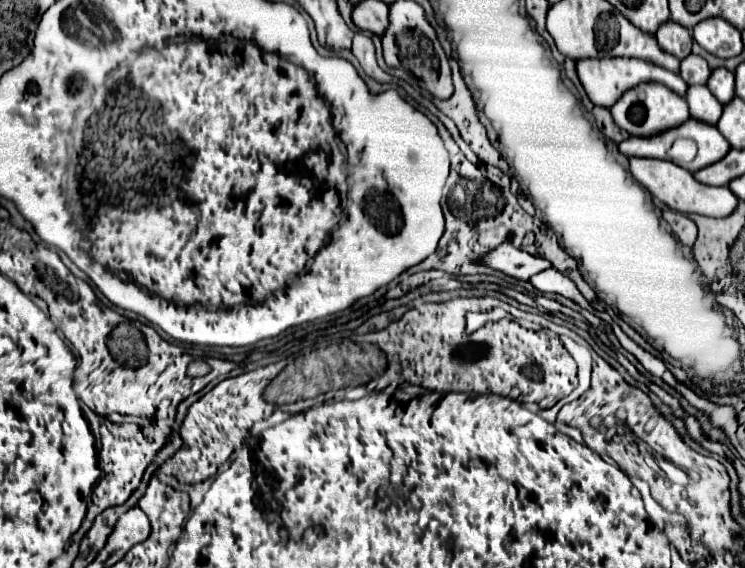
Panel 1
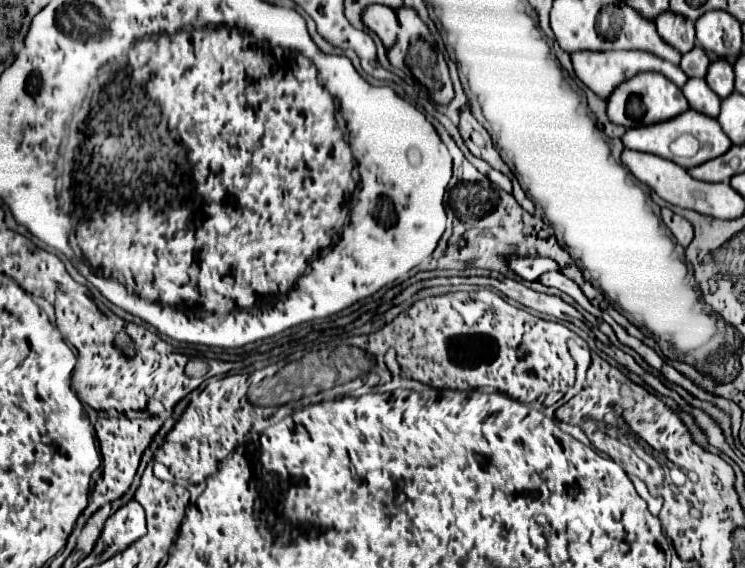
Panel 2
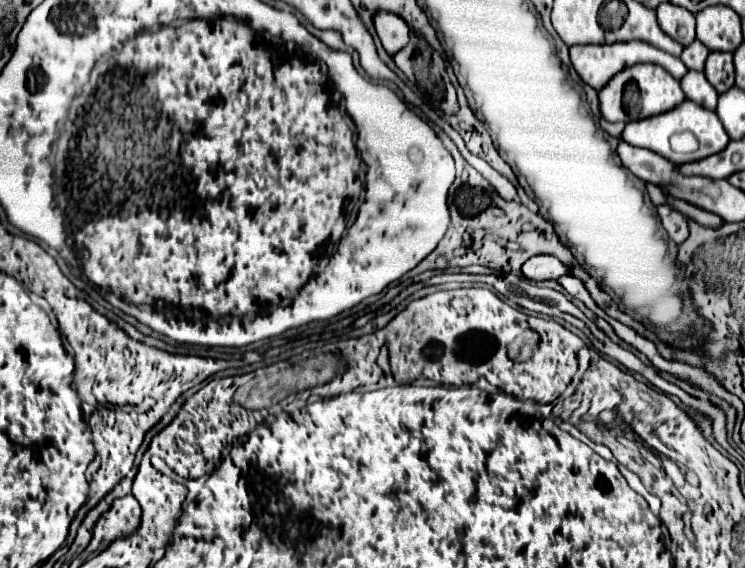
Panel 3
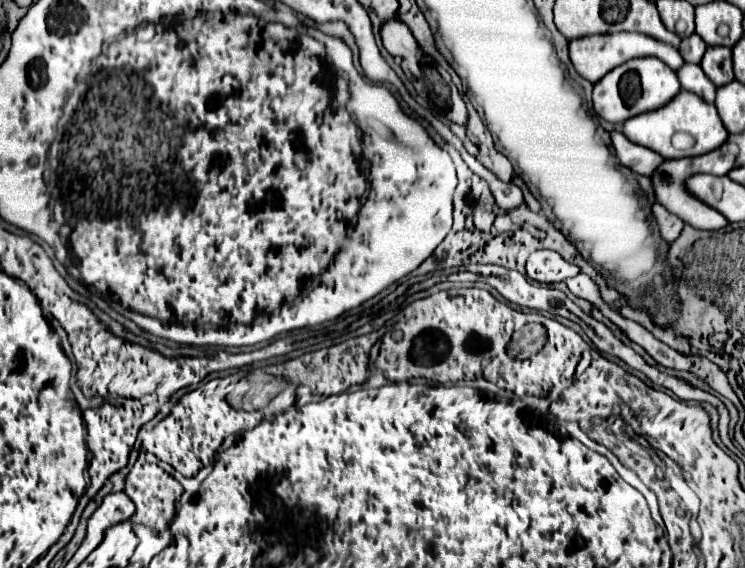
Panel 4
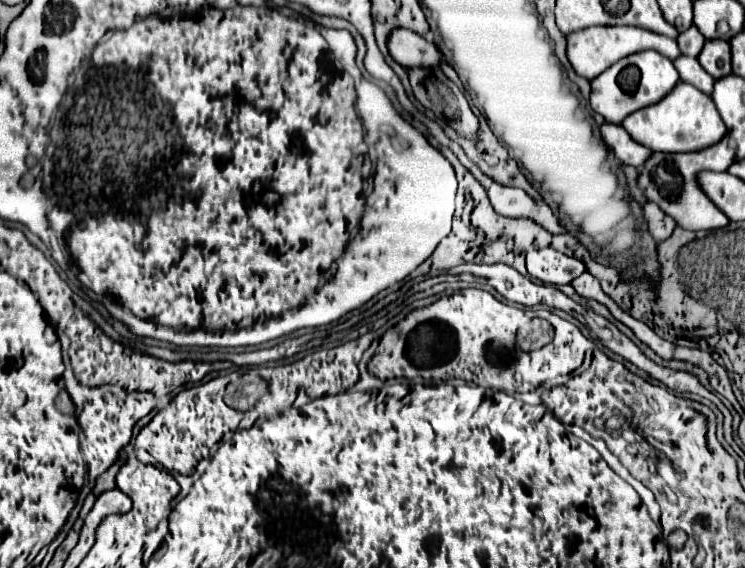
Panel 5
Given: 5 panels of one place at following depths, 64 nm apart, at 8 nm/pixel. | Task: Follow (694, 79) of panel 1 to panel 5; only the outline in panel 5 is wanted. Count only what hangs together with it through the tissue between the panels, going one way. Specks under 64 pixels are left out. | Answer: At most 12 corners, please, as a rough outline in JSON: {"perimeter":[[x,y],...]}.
{"perimeter":[[692,26],[678,36],[684,56],[698,58],[704,48],[704,36]]}

